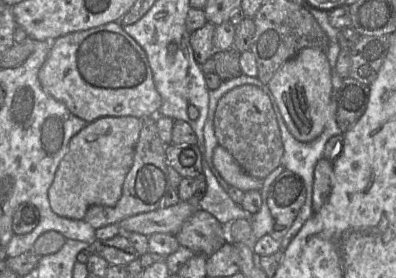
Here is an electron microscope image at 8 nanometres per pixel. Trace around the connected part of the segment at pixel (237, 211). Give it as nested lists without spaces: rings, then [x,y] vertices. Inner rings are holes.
[[[204,158],[202,173],[207,182],[207,191],[204,197],[198,201],[198,207],[213,215],[223,225],[229,225],[238,219],[246,219],[251,222],[253,214],[244,210],[229,197]]]

